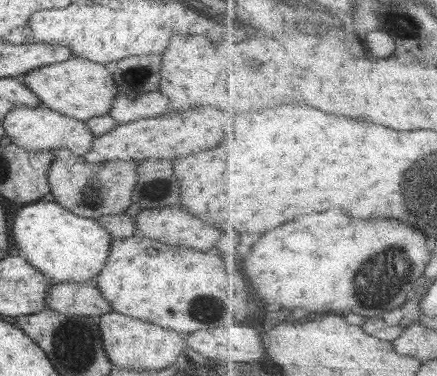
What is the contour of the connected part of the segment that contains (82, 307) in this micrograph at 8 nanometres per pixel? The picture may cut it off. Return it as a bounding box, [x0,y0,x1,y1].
[46,278,112,317]

